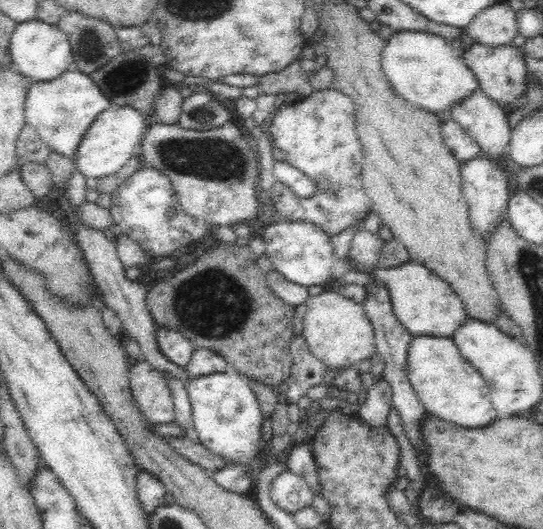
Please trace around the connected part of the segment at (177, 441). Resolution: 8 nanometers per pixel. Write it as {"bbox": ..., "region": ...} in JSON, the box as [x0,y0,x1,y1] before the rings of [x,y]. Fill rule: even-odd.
{"bbox":[166,437,228,471],"region":[[[170,437],[166,438],[167,443],[172,447],[172,450],[188,459],[194,464],[198,464],[204,470],[216,471],[226,465],[228,465],[227,460],[210,452],[200,441],[196,444],[189,438],[184,437]]]}

